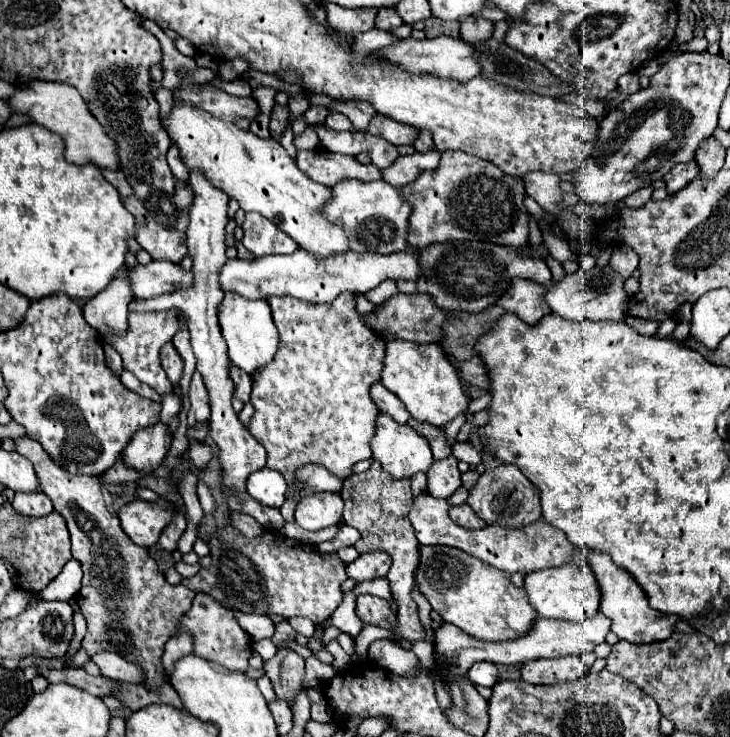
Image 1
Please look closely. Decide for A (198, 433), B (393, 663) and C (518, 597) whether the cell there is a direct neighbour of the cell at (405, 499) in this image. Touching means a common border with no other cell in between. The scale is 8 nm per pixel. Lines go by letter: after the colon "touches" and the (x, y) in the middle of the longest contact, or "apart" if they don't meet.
A: apart
B: touches (379, 639)
C: touches (418, 563)

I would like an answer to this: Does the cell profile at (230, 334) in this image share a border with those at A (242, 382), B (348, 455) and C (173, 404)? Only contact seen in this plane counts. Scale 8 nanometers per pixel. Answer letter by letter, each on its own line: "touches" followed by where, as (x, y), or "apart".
A: touches (241, 370)
B: touches (278, 335)
C: apart

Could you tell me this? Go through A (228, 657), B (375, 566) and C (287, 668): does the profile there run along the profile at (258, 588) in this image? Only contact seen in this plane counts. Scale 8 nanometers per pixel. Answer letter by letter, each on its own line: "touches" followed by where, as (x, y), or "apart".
A: touches (215, 599)
B: touches (346, 572)
C: apart

